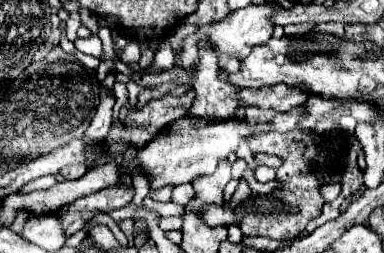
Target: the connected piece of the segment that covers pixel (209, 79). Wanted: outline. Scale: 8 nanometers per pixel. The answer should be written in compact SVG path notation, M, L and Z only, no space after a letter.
M200 53L200 65L196 69L196 85L194 87L196 87L196 93L200 93L200 97L196 99L196 105L192 105L188 115L200 115L200 117L210 117L210 119L224 119L224 117L234 115L238 107L239 87L222 83L216 77L216 57L212 57L212 53Z

